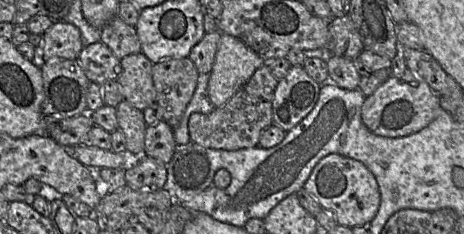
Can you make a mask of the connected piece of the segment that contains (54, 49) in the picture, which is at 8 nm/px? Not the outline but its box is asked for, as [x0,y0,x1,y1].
[42,21,84,61]

